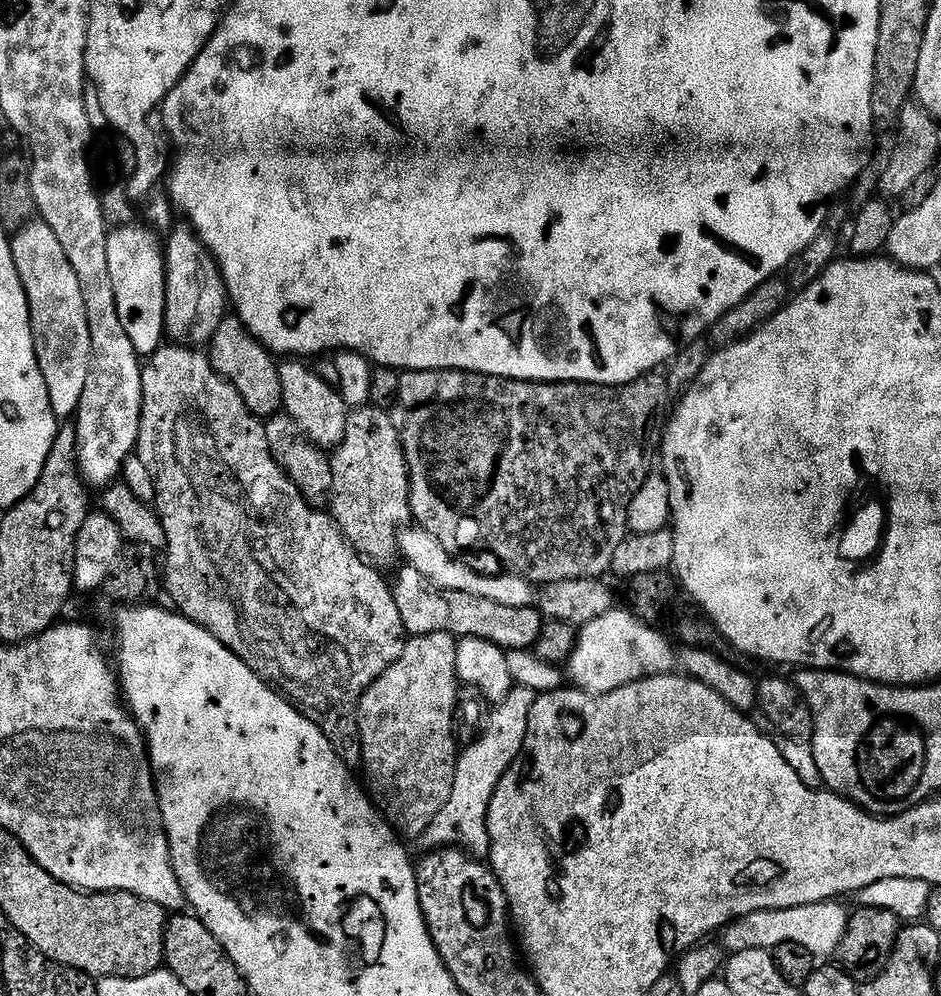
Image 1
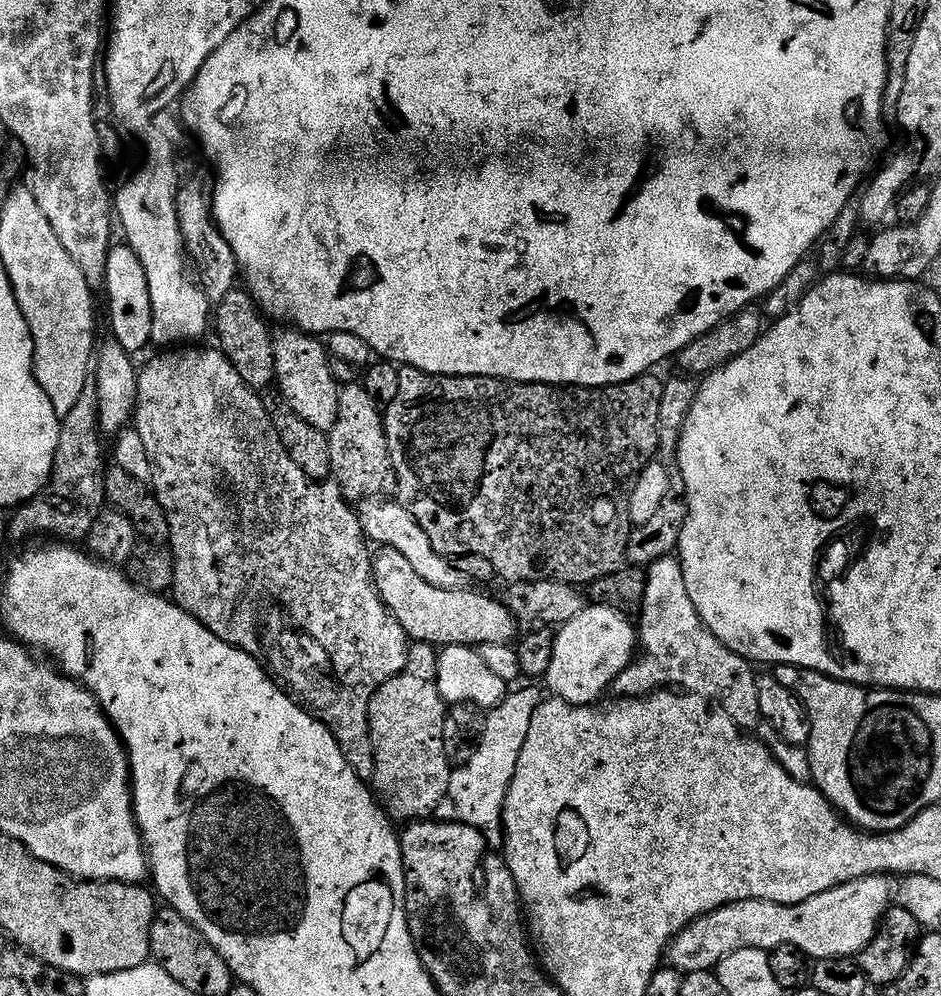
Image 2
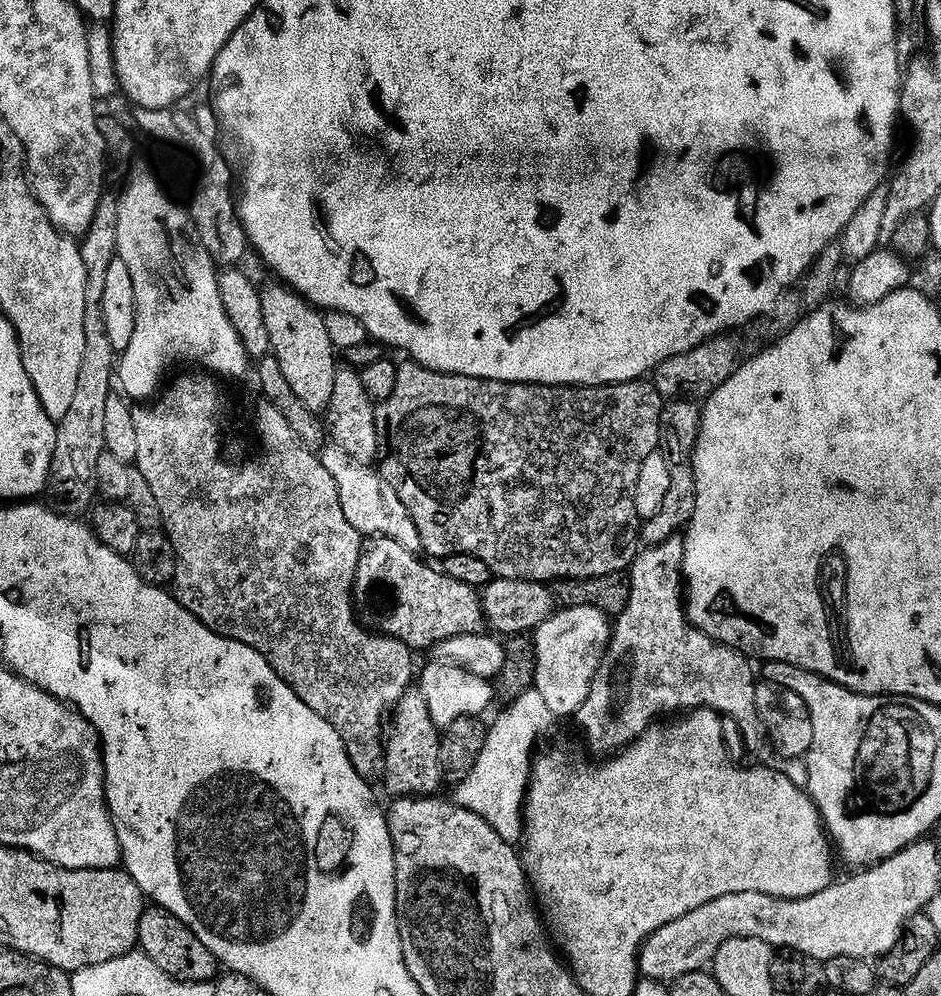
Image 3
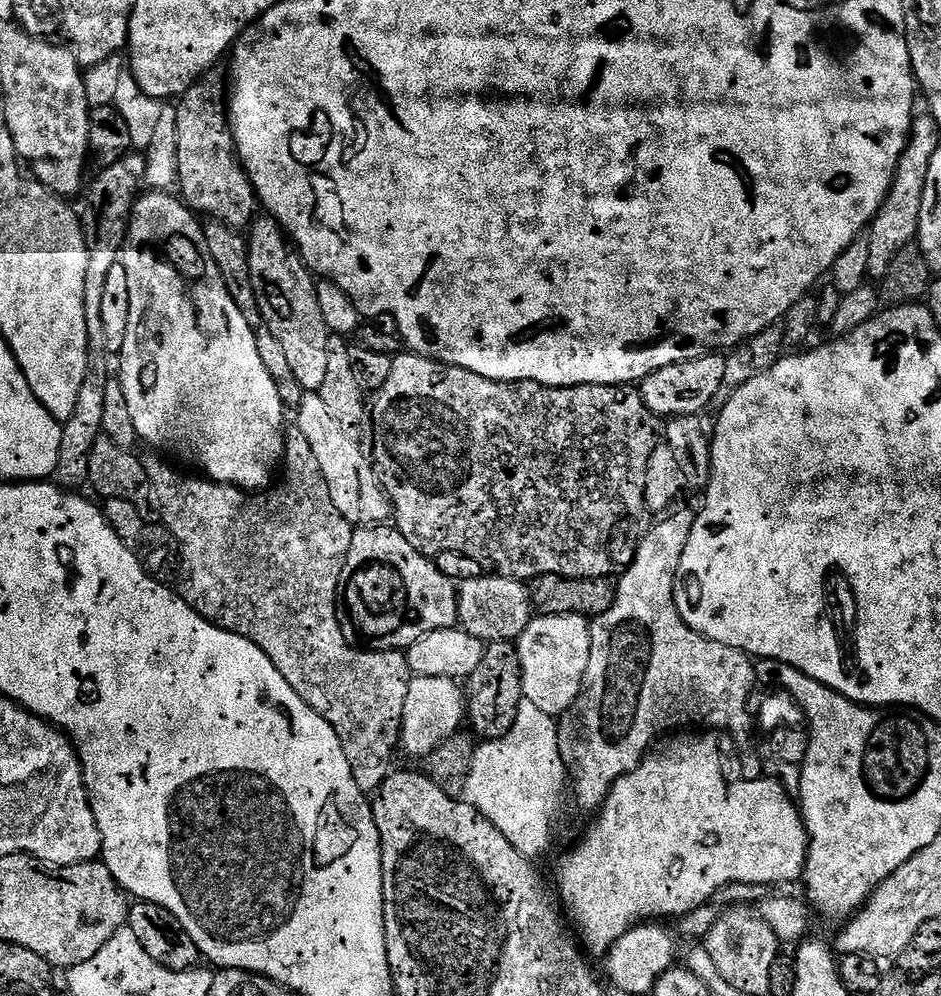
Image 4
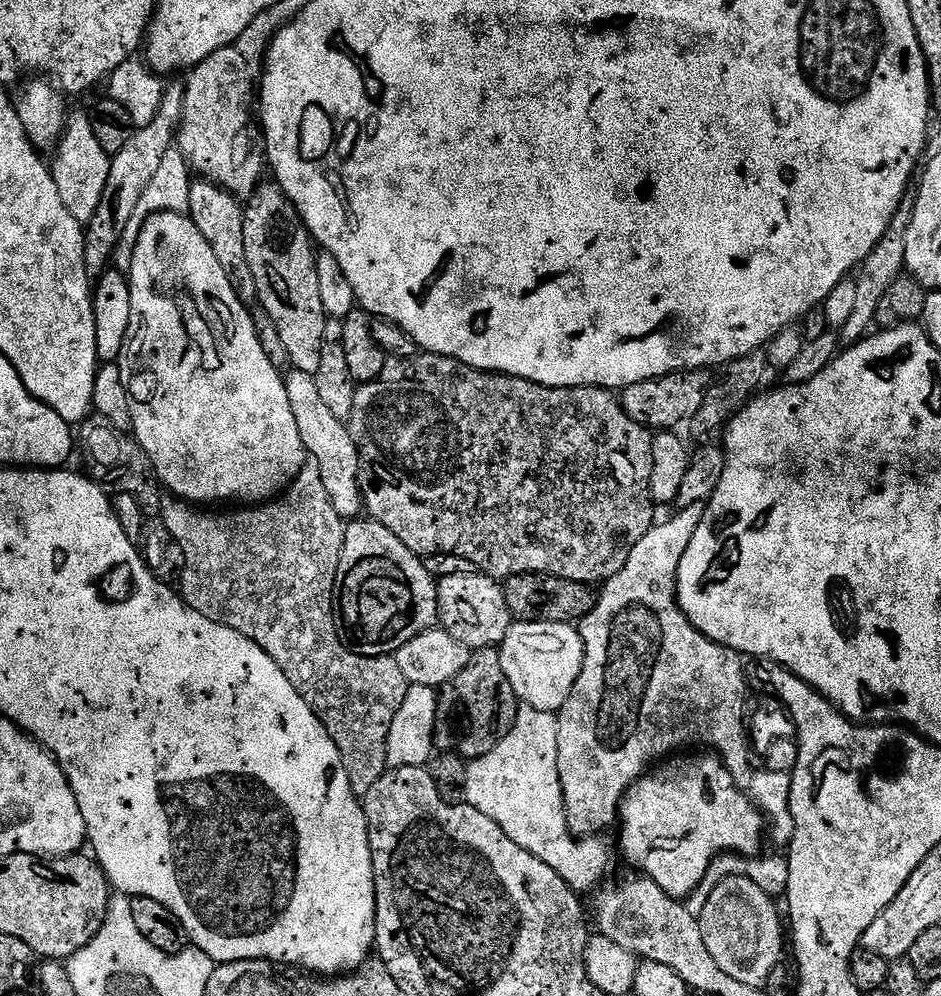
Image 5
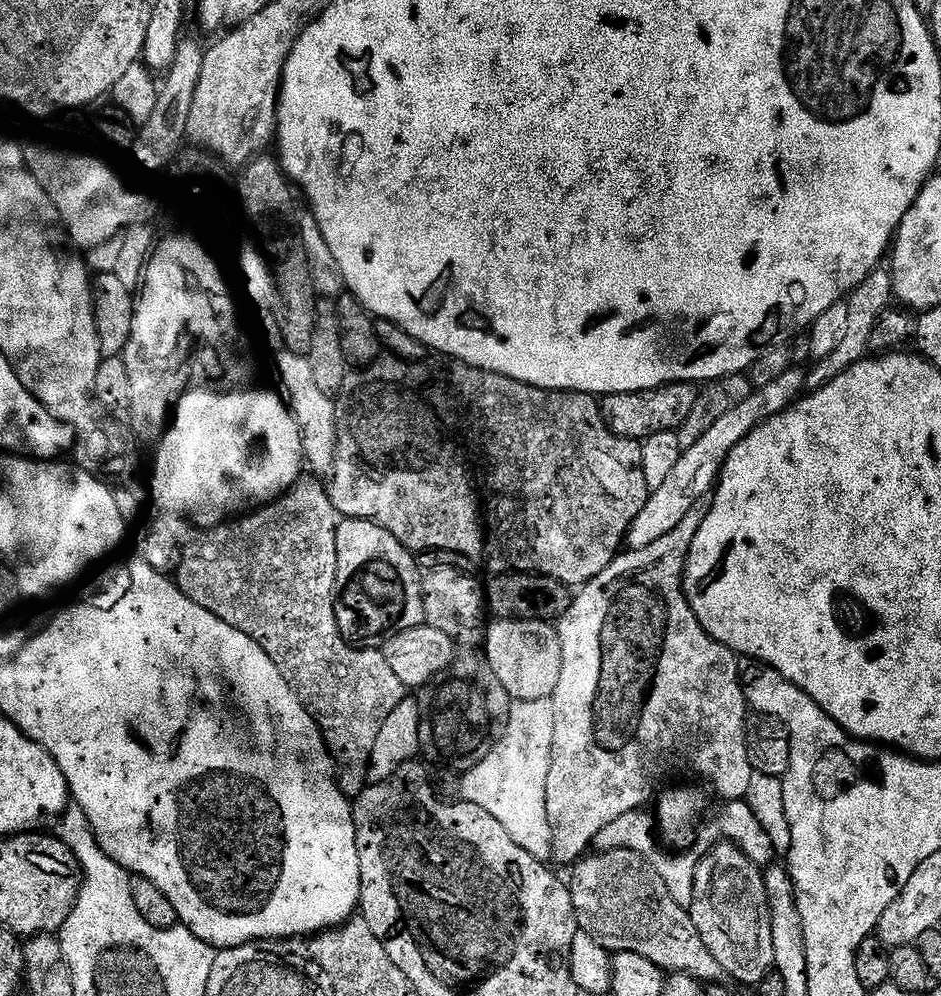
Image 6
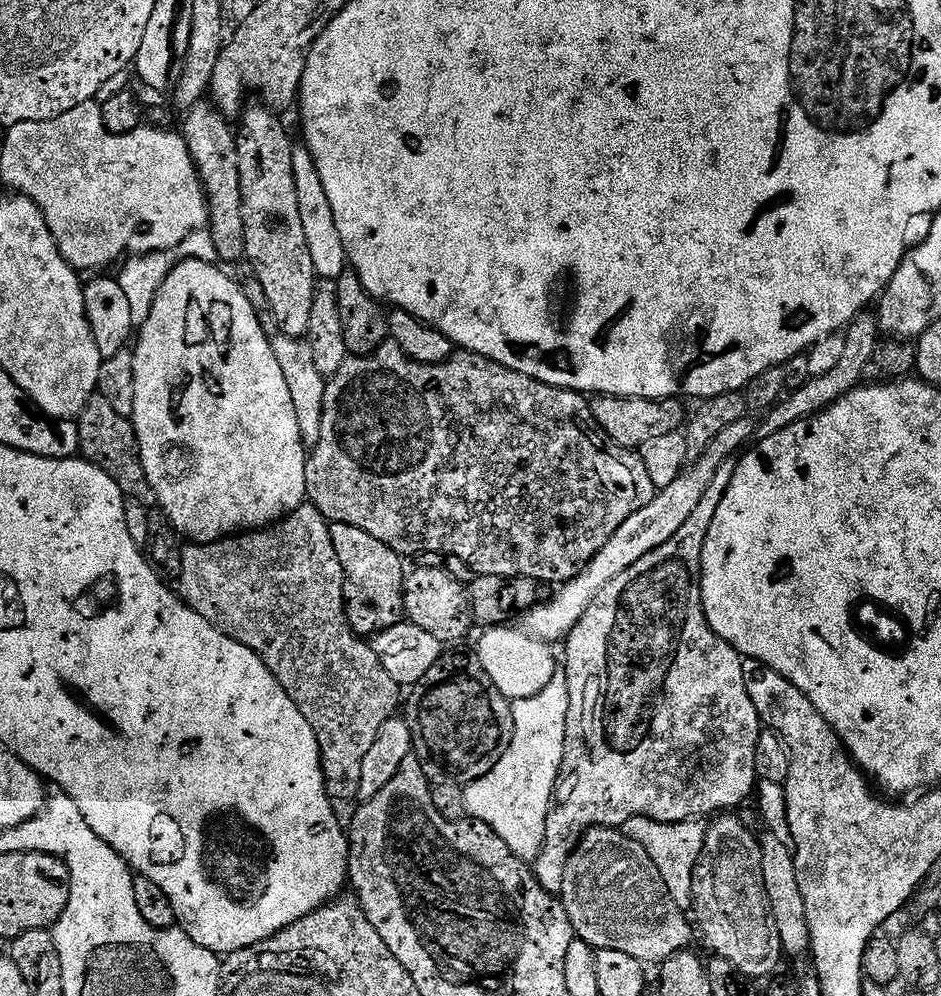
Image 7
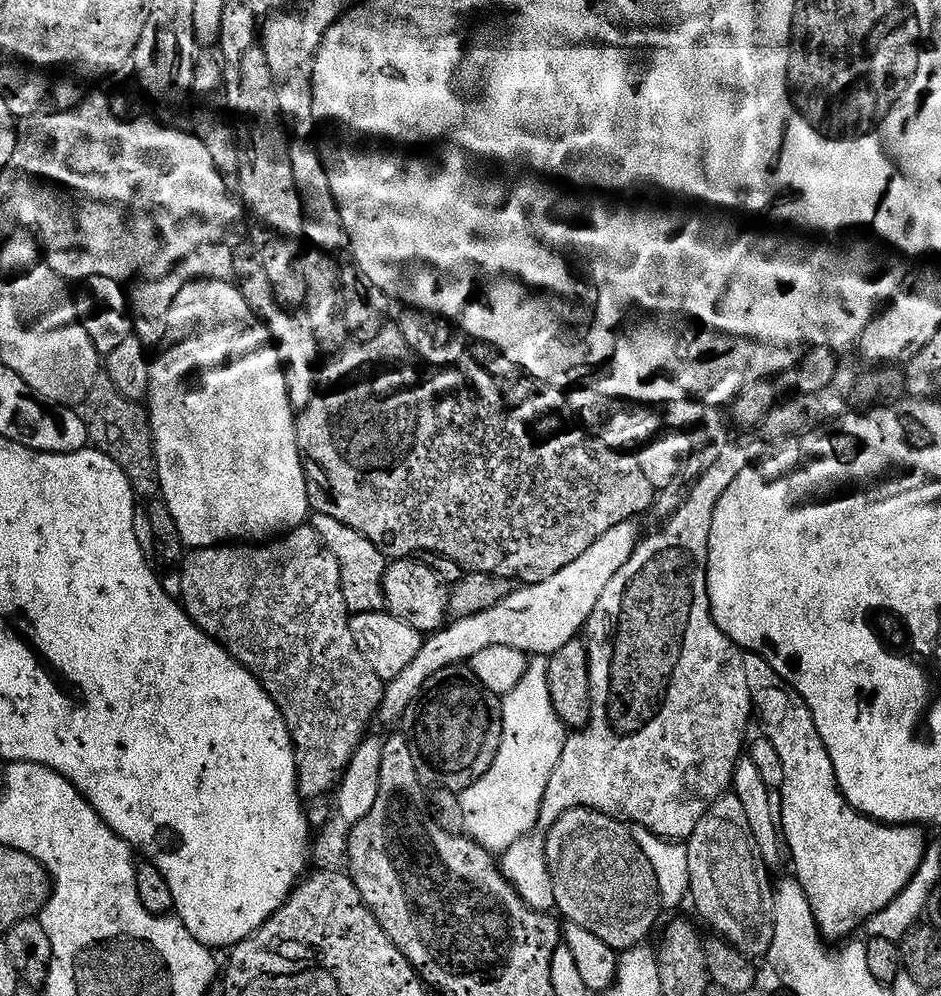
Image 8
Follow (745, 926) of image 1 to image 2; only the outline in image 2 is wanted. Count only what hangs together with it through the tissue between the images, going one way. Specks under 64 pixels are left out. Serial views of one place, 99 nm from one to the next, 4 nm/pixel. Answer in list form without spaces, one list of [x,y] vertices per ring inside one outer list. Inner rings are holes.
[[[888,876],[858,878],[854,882],[846,882],[842,886],[826,890],[801,904],[775,904],[765,900],[747,900],[727,904],[710,914],[698,917],[693,924],[688,924],[677,936],[674,936],[666,953],[667,963],[681,974],[711,972],[717,964],[722,962],[722,958],[734,954],[734,950],[750,950],[751,948],[771,950],[783,944],[798,946],[798,950],[805,952],[813,961],[835,956],[859,957],[861,950],[875,940],[884,919],[884,913],[893,903],[894,888],[892,892],[891,882],[893,883]]]

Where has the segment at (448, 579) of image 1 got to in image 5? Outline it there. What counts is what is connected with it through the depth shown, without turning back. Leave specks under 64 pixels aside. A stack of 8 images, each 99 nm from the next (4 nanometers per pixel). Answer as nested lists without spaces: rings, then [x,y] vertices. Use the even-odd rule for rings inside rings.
[[[292,370],[285,377],[287,398],[290,400],[291,413],[298,425],[299,437],[302,438],[305,451],[314,463],[319,466],[326,494],[345,520],[357,519],[364,510],[363,496],[359,486],[360,463],[357,446],[347,425],[334,417],[327,408],[326,402],[319,396],[315,377],[308,372]]]

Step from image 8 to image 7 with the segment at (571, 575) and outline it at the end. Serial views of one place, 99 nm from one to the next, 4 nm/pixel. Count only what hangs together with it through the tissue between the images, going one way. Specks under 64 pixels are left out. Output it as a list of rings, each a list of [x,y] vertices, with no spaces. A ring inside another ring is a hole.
[[[743,418],[730,422],[710,442],[703,454],[691,461],[690,466],[685,467],[678,478],[674,478],[674,482],[670,482],[670,486],[659,489],[656,497],[650,503],[642,506],[638,511],[632,512],[630,518],[626,518],[626,522],[622,522],[622,526],[618,526],[618,530],[614,530],[610,542],[606,542],[606,546],[602,546],[602,550],[598,550],[594,559],[573,580],[559,585],[553,591],[556,593],[553,594],[552,600],[545,599],[523,613],[524,631],[540,640],[549,642],[563,641],[568,637],[582,618],[582,614],[592,605],[594,598],[611,580],[625,572],[630,566],[634,566],[634,562],[638,562],[638,558],[646,558],[646,554],[658,550],[658,546],[670,542],[670,538],[674,538],[674,534],[678,534],[678,530],[686,524],[686,518],[690,518],[690,514],[694,512],[694,506],[700,504],[702,494],[706,492],[710,482],[714,480],[714,474],[718,472],[718,466],[733,457],[735,455],[733,453],[738,448],[743,449],[753,439],[751,436],[752,434],[754,436],[757,430],[758,424],[755,419],[752,421],[750,418]]]

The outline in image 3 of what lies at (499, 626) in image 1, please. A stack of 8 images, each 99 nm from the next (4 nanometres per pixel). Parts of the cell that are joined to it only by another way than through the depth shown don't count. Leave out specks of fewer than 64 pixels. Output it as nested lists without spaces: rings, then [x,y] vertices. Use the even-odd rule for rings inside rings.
[[[376,538],[369,544],[372,545],[360,553],[354,604],[363,615],[368,615],[367,623],[373,629],[393,636],[413,650],[432,650],[446,638],[485,631],[484,605],[477,589],[454,582],[454,578],[437,569],[435,572],[428,564],[420,564],[421,557],[398,542]]]

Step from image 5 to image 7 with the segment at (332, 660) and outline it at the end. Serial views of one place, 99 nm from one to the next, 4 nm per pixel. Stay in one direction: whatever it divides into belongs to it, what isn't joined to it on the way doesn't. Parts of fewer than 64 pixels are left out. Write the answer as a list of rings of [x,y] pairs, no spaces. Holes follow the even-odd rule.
[[[305,502],[296,508],[293,512],[287,513],[283,520],[277,520],[276,523],[268,525],[266,528],[257,528],[249,530],[243,534],[233,534],[225,536],[222,540],[215,540],[213,544],[193,544],[191,542],[183,545],[184,553],[182,554],[182,570],[178,577],[178,595],[184,603],[189,604],[198,614],[202,614],[202,618],[206,618],[206,622],[213,624],[218,630],[222,630],[222,634],[226,634],[230,638],[234,638],[234,642],[238,642],[242,646],[246,646],[250,650],[254,650],[254,654],[258,654],[258,658],[262,658],[262,662],[266,662],[266,666],[274,674],[274,678],[278,678],[278,682],[286,690],[286,694],[290,694],[292,701],[298,706],[300,713],[306,718],[306,722],[310,722],[310,726],[314,730],[314,734],[320,743],[320,761],[322,762],[322,770],[324,771],[324,780],[326,781],[326,790],[328,795],[332,797],[333,801],[340,802],[340,800],[355,801],[359,794],[359,782],[361,781],[362,762],[365,761],[366,754],[370,751],[370,746],[373,746],[375,738],[378,737],[378,730],[382,729],[382,724],[388,719],[395,717],[398,710],[396,707],[401,707],[402,704],[402,688],[401,685],[394,682],[394,678],[390,678],[390,674],[386,674],[386,666],[380,664],[378,654],[374,654],[371,643],[367,639],[361,638],[352,631],[352,627],[348,624],[348,615],[344,612],[344,571],[342,570],[342,562],[338,562],[338,554],[334,550],[334,542],[330,538],[330,521],[316,509],[311,502]]]

